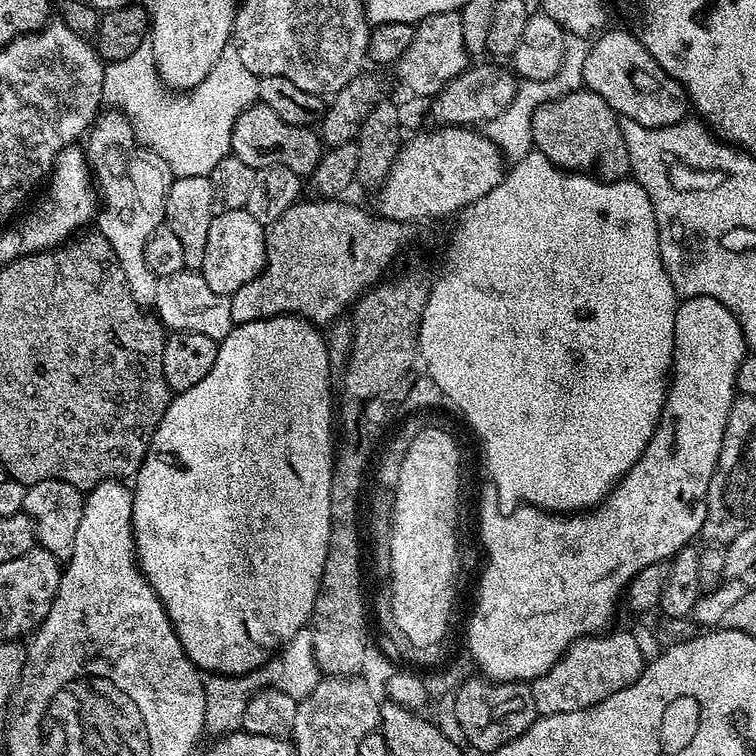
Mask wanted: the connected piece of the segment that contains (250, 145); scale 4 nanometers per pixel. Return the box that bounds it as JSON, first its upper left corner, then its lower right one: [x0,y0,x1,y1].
[231,103,322,178]

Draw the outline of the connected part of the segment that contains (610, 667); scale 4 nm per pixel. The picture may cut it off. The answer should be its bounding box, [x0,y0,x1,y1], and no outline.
[531,631,645,716]

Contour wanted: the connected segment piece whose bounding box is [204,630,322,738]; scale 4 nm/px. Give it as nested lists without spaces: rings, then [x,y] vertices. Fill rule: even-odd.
[[[305,630],[294,634],[287,644],[283,645],[278,658],[267,660],[260,668],[241,676],[209,675],[204,681],[204,697],[206,698],[206,714],[204,715],[204,732],[212,738],[227,736],[240,728],[242,714],[248,700],[259,692],[267,692],[269,688],[278,688],[290,694],[296,701],[306,698],[322,679],[320,668],[314,658],[314,642],[311,631]]]

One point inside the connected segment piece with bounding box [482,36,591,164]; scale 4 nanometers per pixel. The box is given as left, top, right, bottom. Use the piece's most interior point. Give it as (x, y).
(511, 131)

